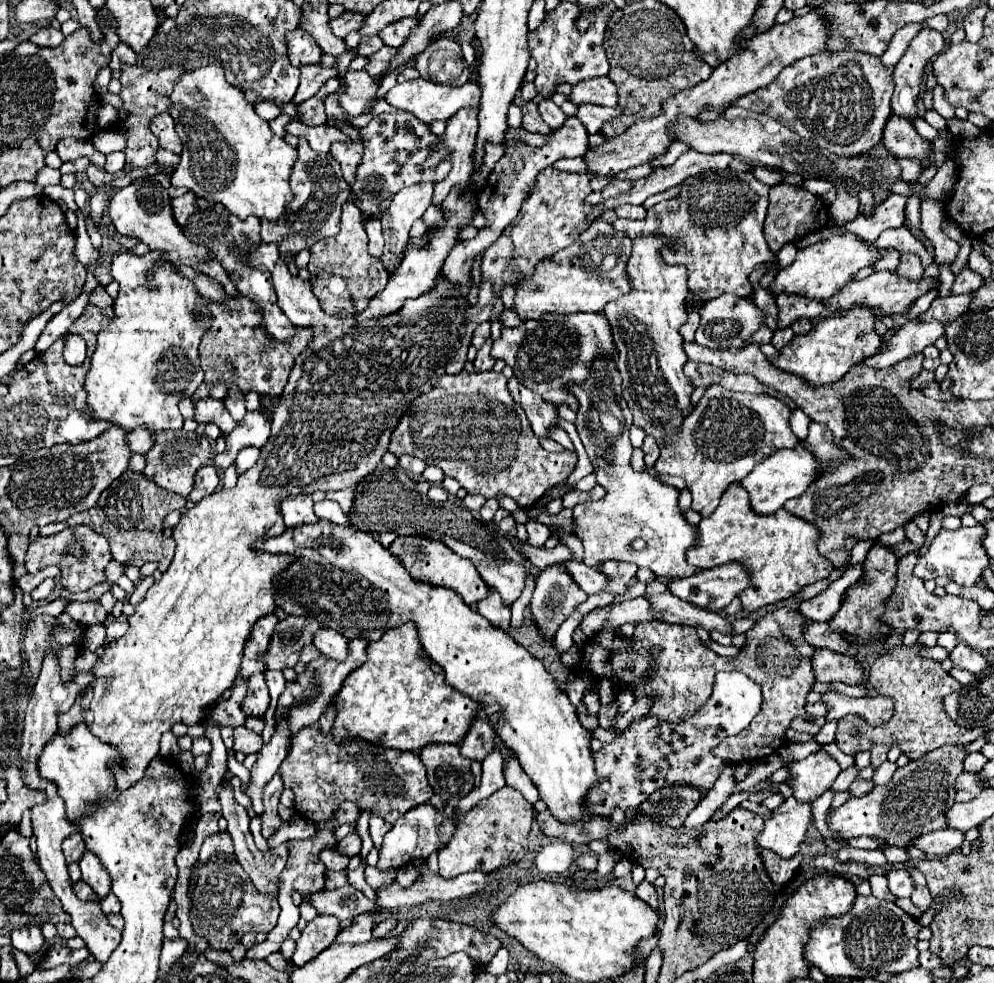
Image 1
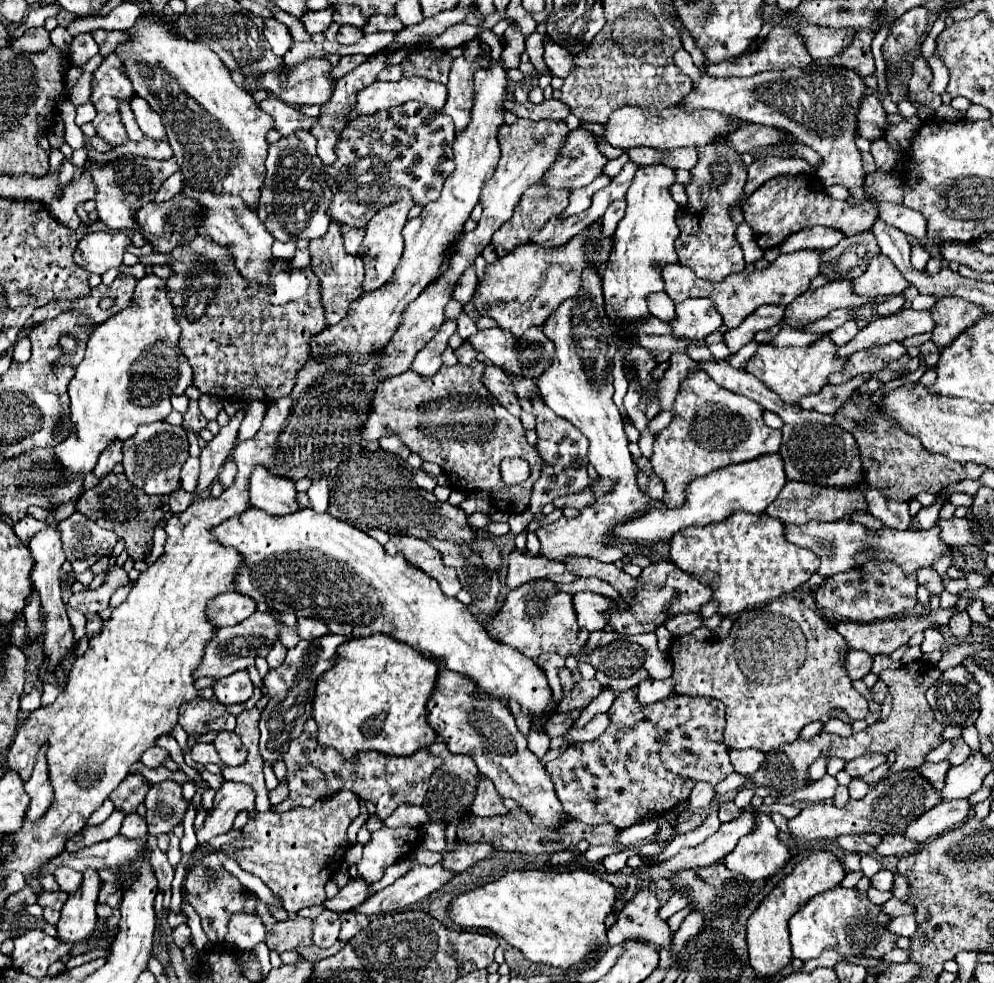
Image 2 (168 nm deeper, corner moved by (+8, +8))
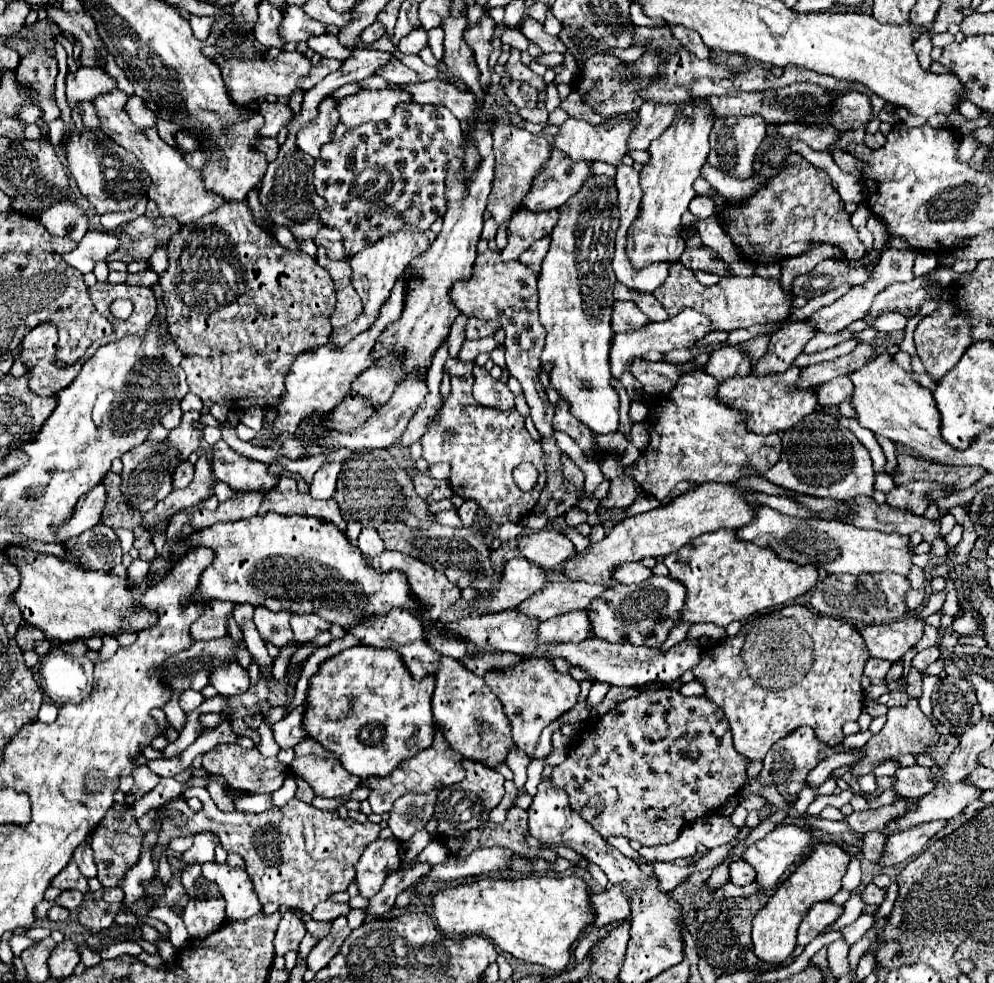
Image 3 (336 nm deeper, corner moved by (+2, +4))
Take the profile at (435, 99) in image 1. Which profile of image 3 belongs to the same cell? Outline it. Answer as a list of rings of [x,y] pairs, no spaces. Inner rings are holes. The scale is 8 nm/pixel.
[[[402,88],[386,90],[360,90],[354,96],[346,96],[338,104],[340,122],[348,128],[356,128],[364,122],[382,122],[388,120],[394,108],[402,102],[412,102],[412,96]]]

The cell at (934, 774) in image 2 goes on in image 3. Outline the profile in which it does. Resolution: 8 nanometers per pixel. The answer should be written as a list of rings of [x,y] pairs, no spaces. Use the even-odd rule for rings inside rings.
[[[940,766],[902,768],[894,774],[896,776],[894,790],[898,796],[904,796],[904,798],[922,798],[922,796],[926,796],[926,792],[934,790],[934,786],[936,786],[934,776],[938,776],[938,772],[942,772]]]

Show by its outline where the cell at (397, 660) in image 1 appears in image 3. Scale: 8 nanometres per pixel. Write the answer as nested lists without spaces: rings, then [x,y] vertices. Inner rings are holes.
[[[360,644],[322,662],[318,674],[310,678],[308,708],[302,726],[328,752],[334,752],[350,774],[360,778],[390,776],[404,760],[430,748],[434,740],[434,718],[430,710],[434,686],[434,676],[414,680],[410,672],[406,672],[406,664],[402,664],[398,652],[382,652],[380,648],[366,648]]]

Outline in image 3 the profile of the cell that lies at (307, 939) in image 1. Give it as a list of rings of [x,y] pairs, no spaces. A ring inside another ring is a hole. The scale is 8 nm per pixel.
[[[292,912],[282,914],[282,922],[276,930],[276,938],[274,938],[274,950],[276,956],[284,956],[290,950],[298,950],[298,944],[302,942],[302,938],[306,936],[306,926],[300,918],[296,918]]]

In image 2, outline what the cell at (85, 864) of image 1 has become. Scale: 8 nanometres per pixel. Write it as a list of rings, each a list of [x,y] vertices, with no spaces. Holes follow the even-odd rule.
[[[92,870],[84,872],[82,886],[70,894],[62,908],[60,922],[56,924],[56,938],[64,944],[76,944],[80,940],[86,940],[98,922],[98,916],[94,912],[96,900],[100,890],[100,876]]]

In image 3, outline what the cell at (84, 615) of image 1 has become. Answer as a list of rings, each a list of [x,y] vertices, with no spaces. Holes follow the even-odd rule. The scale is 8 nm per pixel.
[[[134,560],[130,566],[128,566],[128,580],[130,580],[130,586],[136,586],[140,582],[146,580],[148,576],[148,568],[150,568],[150,562],[144,562],[144,560]]]

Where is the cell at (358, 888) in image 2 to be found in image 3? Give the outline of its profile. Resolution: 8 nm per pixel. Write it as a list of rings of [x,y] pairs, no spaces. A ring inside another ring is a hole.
[[[326,900],[326,902],[320,902],[314,912],[312,912],[312,918],[314,920],[334,920],[338,916],[346,916],[350,912],[350,904],[344,902],[344,904],[338,904],[338,902],[332,902],[332,900]]]

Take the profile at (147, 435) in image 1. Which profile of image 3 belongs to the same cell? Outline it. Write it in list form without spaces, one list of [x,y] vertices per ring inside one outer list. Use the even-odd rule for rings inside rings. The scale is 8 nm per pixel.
[[[100,482],[86,496],[82,496],[82,500],[78,500],[70,522],[58,530],[60,544],[64,544],[68,538],[80,536],[84,530],[88,530],[100,522],[100,514],[106,504],[106,494],[108,494],[106,486]]]

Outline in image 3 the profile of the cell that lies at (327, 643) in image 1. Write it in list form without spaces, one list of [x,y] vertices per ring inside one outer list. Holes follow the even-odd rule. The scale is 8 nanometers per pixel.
[[[310,614],[310,616],[292,616],[290,620],[290,626],[292,626],[292,632],[296,636],[296,642],[298,644],[304,644],[304,642],[312,642],[318,634],[322,632],[328,632],[330,630],[330,622]]]

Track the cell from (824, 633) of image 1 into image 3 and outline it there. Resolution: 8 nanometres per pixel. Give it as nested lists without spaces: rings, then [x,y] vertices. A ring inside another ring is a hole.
[[[904,618],[890,624],[874,624],[864,626],[860,630],[870,656],[896,662],[902,658],[912,646],[922,638],[924,620],[920,618]]]

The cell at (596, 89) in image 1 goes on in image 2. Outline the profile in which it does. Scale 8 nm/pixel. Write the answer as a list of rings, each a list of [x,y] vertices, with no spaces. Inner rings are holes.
[[[544,36],[542,40],[544,40],[544,62],[548,64],[550,72],[554,76],[566,78],[568,72],[572,72],[572,54],[560,44],[552,42],[548,36]]]

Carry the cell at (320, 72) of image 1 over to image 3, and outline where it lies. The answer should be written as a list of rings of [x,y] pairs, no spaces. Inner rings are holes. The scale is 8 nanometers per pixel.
[[[418,28],[418,30],[412,30],[408,36],[404,36],[398,42],[398,50],[404,52],[404,54],[418,54],[426,44],[428,44],[426,30],[424,28]]]

